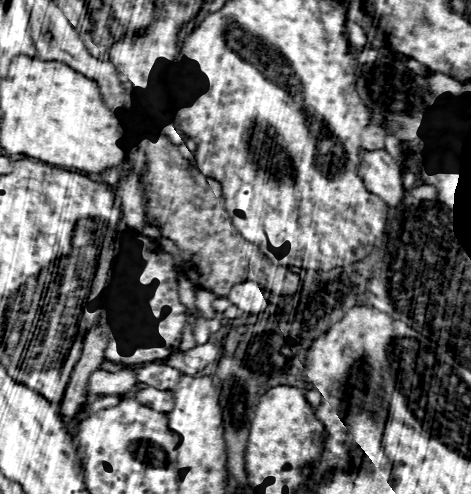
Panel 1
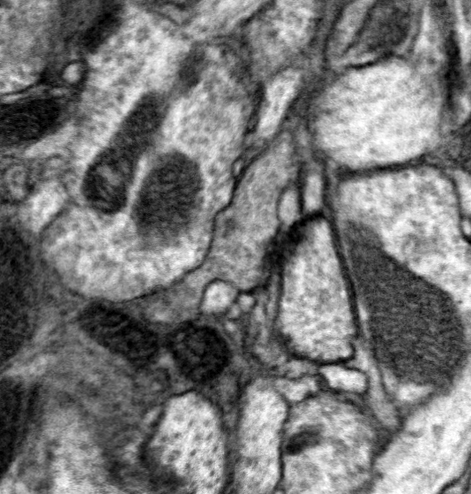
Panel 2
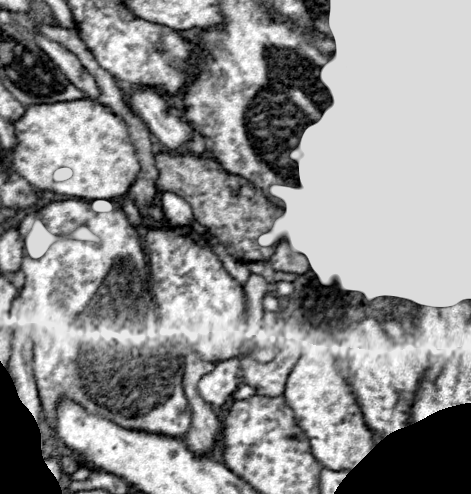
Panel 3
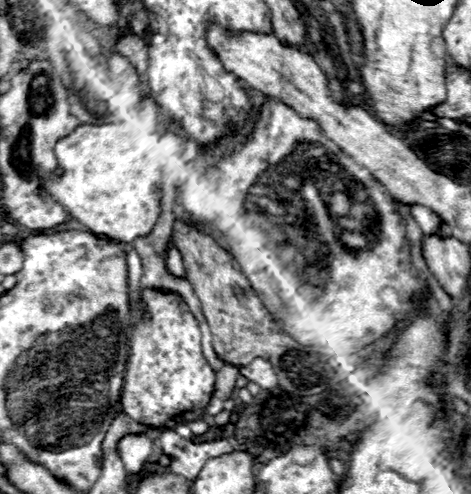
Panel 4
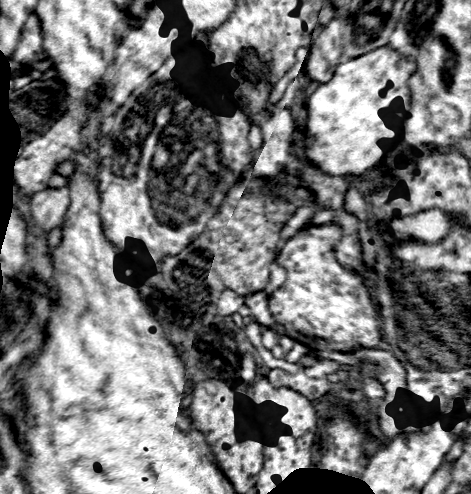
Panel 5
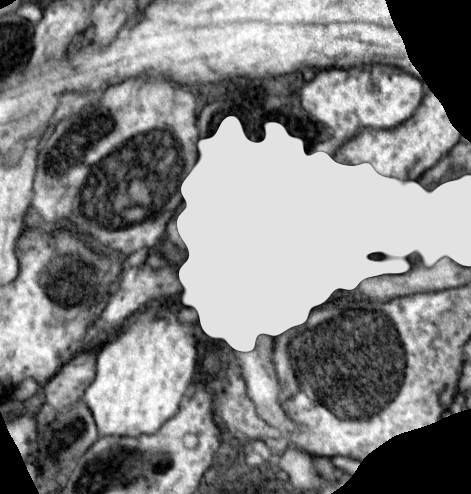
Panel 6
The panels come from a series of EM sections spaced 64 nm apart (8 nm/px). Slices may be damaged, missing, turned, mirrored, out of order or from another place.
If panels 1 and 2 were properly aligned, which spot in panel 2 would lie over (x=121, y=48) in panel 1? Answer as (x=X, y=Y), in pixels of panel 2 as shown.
(x=301, y=62)

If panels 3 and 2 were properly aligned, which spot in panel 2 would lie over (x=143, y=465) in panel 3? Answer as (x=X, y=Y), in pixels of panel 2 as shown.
(x=454, y=433)

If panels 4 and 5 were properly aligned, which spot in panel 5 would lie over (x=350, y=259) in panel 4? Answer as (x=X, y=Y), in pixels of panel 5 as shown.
(x=132, y=185)

